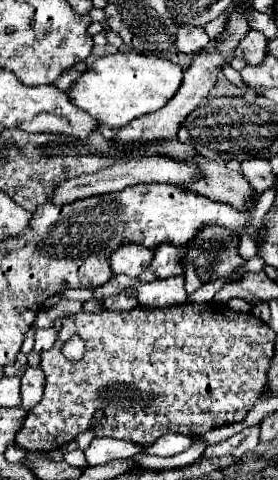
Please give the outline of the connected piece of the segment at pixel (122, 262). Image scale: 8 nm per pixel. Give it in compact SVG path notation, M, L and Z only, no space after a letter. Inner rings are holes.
M126 244L118 248L114 256L110 256L110 268L114 274L126 274L130 278L138 278L150 266L152 256L154 256L152 248Z

